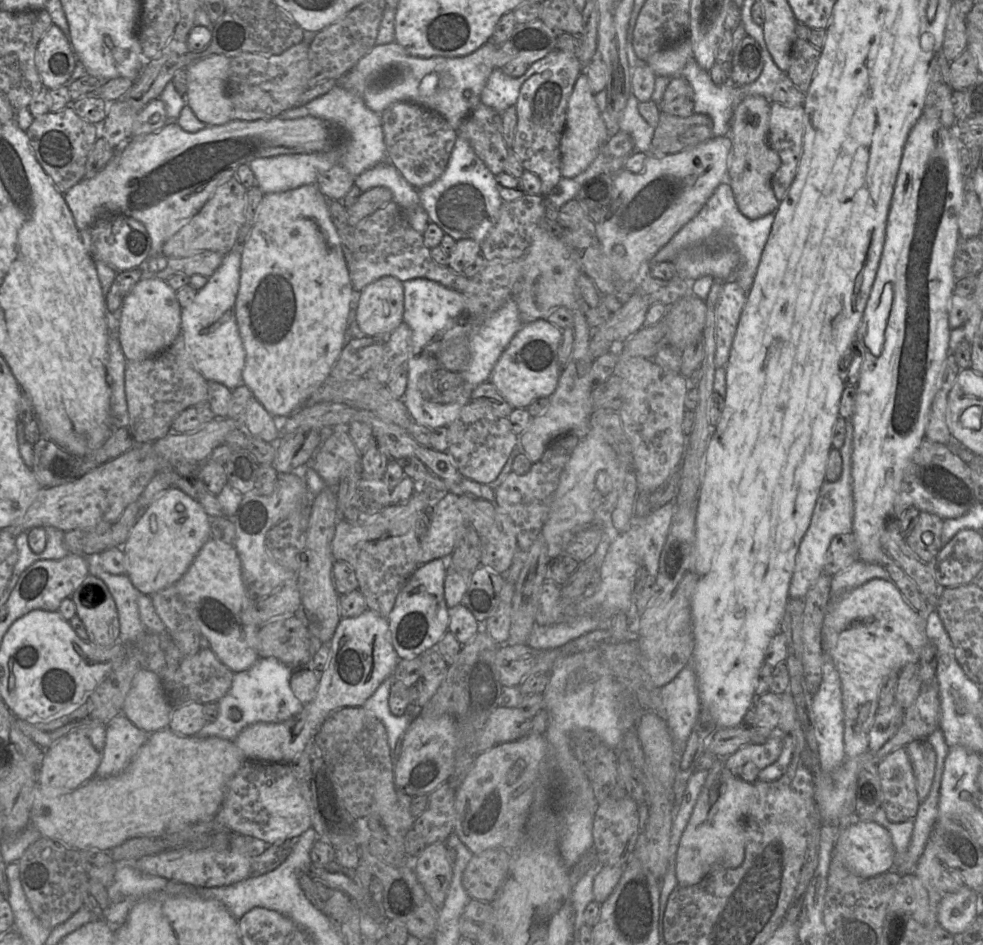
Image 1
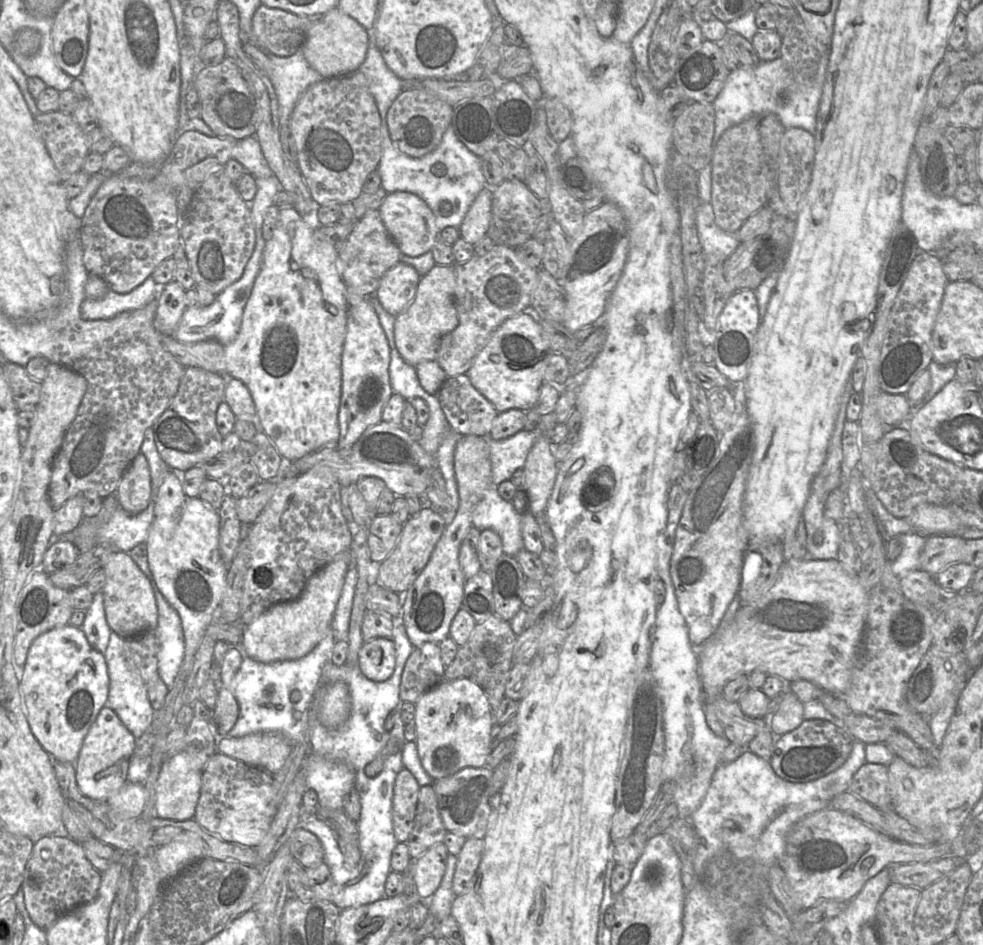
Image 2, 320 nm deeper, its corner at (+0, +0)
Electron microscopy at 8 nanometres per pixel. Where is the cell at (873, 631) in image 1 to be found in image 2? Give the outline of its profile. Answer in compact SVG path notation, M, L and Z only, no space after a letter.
M806 557L801 560L790 560L782 564L777 576L770 587L762 594L760 598L753 603L739 607L734 618L727 623L721 621L716 633L712 638L708 639L701 647L699 647L698 664L699 676L702 684L705 702L706 721L709 728L718 736L724 736L724 727L718 719L716 713L712 710L710 702L715 700L723 693L724 686L732 679L740 675L749 675L755 670L763 671L768 675L774 675L787 684L796 680L807 680L816 684L821 689L831 690L836 693L843 694L849 686L851 674L854 667L855 657L858 646L860 644L866 622L870 594L861 585L857 574L848 570L838 559L818 560L812 557Z

